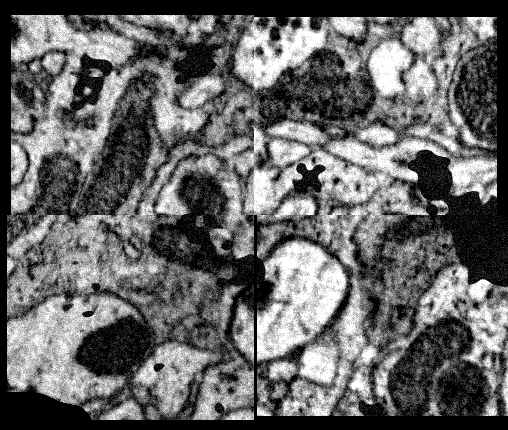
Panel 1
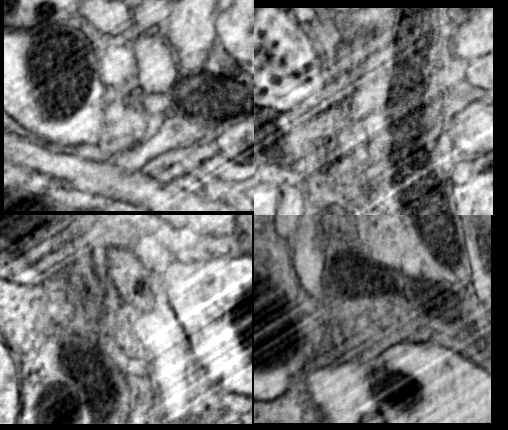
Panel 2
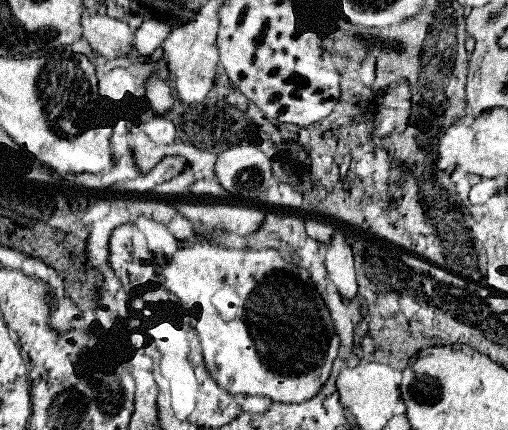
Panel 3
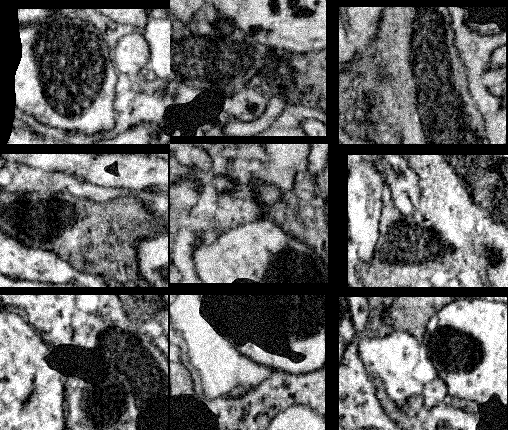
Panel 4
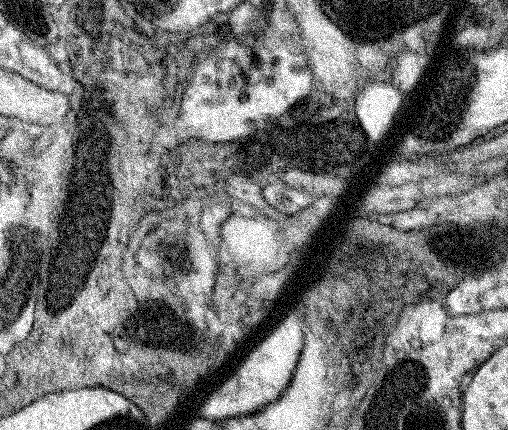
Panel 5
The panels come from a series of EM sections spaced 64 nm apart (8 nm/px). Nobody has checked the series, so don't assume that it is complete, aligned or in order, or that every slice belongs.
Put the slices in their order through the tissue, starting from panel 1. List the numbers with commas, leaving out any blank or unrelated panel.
1, 5, 4, 2, 3

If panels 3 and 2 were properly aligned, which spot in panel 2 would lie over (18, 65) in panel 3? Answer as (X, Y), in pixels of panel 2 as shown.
(14, 42)

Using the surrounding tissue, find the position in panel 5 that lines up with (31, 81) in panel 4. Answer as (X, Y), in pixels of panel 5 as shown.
(472, 107)

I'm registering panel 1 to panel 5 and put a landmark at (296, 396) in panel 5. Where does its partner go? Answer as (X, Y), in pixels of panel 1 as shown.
(329, 341)

